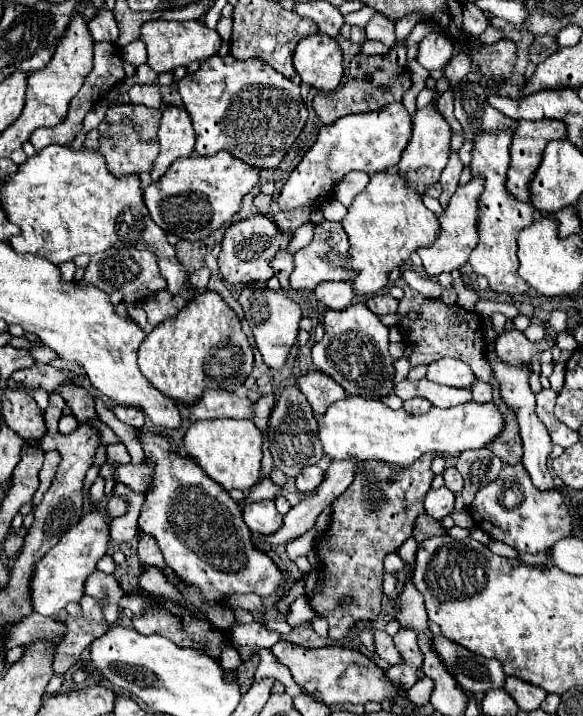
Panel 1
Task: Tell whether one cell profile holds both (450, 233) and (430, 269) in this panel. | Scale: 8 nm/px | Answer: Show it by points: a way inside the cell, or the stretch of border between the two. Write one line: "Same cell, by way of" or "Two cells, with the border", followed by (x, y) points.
Same cell, by way of (449, 252)

